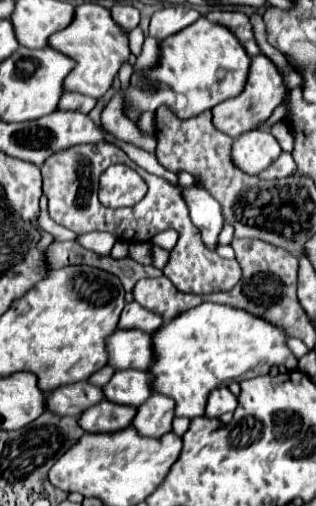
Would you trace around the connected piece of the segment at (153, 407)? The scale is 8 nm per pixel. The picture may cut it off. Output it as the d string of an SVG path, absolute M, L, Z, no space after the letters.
M153 392L147 402L143 402L137 408L137 416L133 418L133 426L141 436L151 436L151 438L161 438L163 434L171 432L171 422L173 422L173 402L163 396Z

